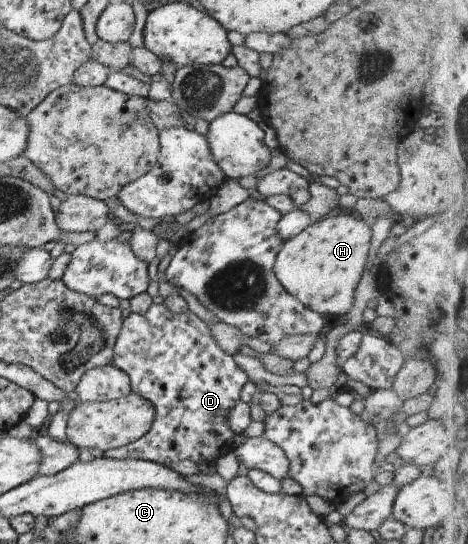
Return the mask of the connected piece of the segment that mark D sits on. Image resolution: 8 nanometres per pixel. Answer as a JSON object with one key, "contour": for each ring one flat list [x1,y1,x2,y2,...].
{"contour":[[162,304,151,305,147,314,129,314,114,346,113,364,124,370,130,378,132,392,145,398,155,408,155,418,146,435,125,446,109,449,104,456,111,459,137,458,165,465,190,460,195,464,214,462,218,455,233,449,234,432,227,424,228,416,237,404,243,386,249,382,247,372,235,364,215,342,209,326,190,310,172,311]]}

